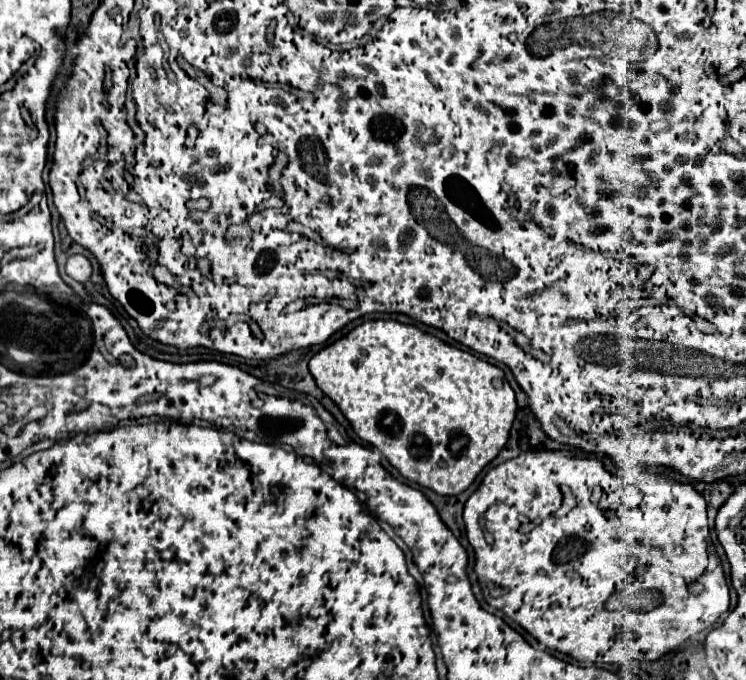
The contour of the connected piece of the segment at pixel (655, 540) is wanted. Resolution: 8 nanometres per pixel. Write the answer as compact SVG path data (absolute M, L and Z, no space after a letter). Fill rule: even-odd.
M524 451L514 459L508 459L496 467L492 467L478 489L470 495L470 499L464 505L464 523L466 523L466 533L468 541L474 547L476 553L476 575L480 585L486 589L490 585L498 585L508 589L508 593L500 597L488 597L486 601L504 611L506 617L522 625L532 637L536 637L546 649L552 651L562 651L572 655L578 661L584 663L624 663L624 661L656 661L658 657L666 655L668 651L674 651L680 647L686 639L692 635L708 629L718 621L722 613L726 613L730 607L730 592L724 579L724 571L719 558L712 547L710 531L708 531L708 521L706 521L706 499L690 485L674 479L666 479L664 475L646 475L644 473L610 473L606 471L604 463L598 457L586 457L586 455L576 455L572 451ZM614 593L624 593L624 607L612 607L608 609L608 599Z

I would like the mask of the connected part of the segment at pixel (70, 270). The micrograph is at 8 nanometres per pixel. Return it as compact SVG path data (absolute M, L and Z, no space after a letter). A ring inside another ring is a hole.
M72 255L66 263L66 273L76 281L88 281L92 275L92 263L84 255Z

